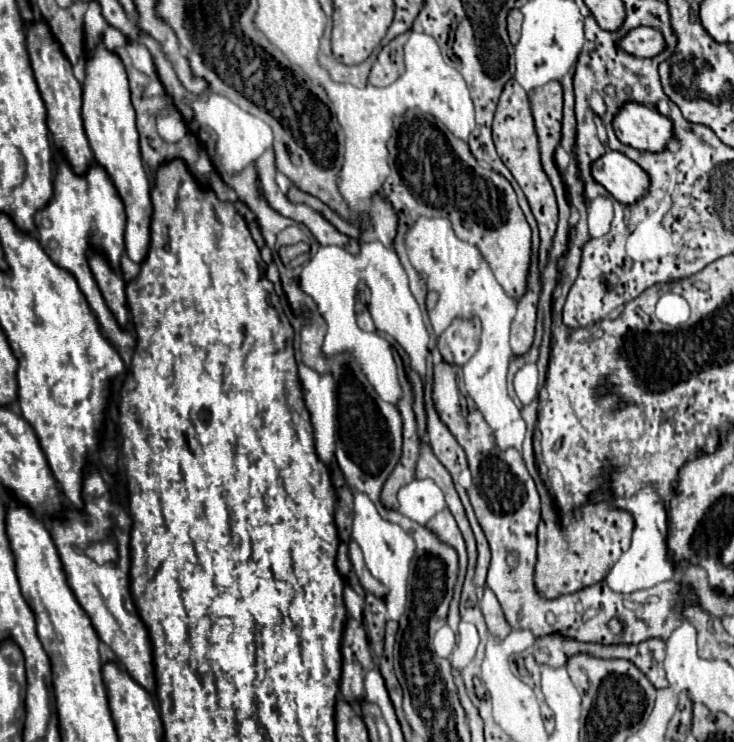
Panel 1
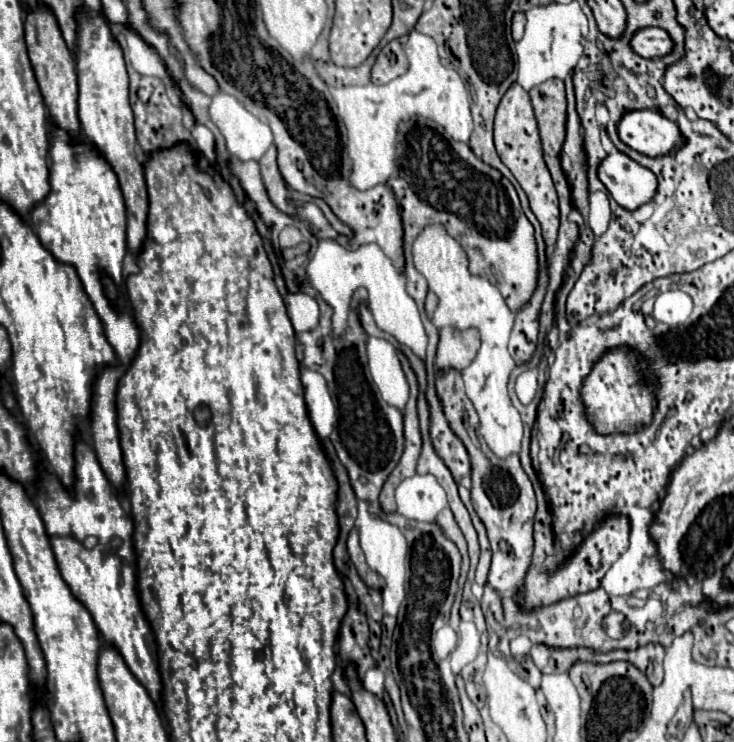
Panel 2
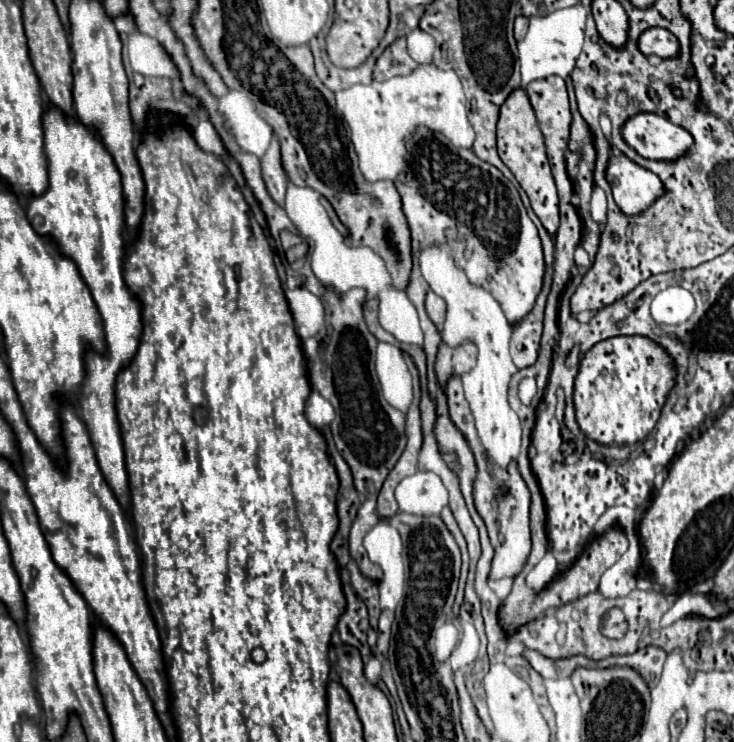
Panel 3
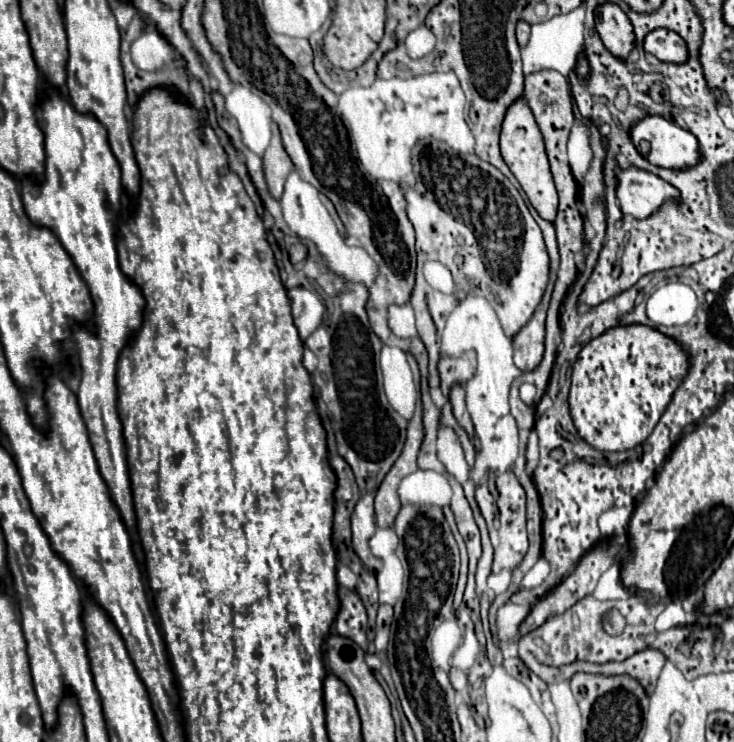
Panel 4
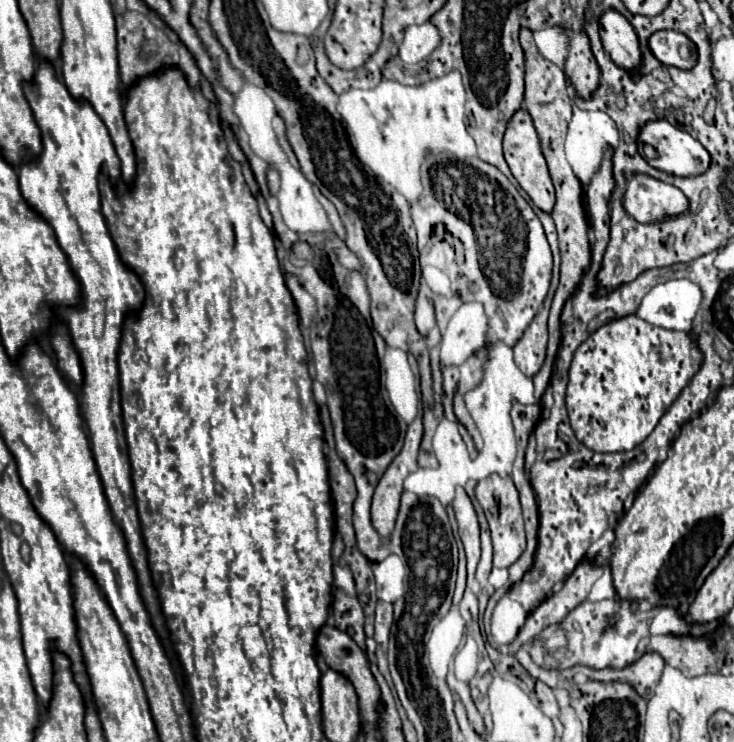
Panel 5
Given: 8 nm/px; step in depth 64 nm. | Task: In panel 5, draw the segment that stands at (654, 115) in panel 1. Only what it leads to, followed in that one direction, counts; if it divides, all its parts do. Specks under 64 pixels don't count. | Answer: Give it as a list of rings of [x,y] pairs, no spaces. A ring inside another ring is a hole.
[[[668,120],[646,122],[638,132],[638,144],[640,146],[650,144],[654,148],[656,156],[648,158],[650,166],[664,170],[668,174],[674,174],[674,176],[694,176],[694,174],[706,172],[706,168],[710,164],[710,154],[706,152],[706,148],[690,132],[684,132],[680,126],[670,124]]]

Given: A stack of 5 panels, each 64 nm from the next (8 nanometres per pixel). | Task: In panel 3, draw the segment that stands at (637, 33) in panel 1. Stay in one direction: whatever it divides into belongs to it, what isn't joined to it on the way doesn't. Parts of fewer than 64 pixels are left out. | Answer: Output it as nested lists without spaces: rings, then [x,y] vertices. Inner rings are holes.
[[[648,28],[638,38],[638,50],[644,56],[654,54],[660,58],[672,58],[678,54],[678,40],[664,28]]]

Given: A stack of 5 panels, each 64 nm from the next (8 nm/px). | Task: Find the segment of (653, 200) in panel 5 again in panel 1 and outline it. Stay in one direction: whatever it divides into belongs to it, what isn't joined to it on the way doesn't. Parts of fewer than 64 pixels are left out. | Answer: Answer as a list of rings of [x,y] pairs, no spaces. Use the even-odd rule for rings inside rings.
[[[608,150],[592,164],[592,176],[622,204],[640,200],[650,186],[648,174],[636,162],[616,150]]]

